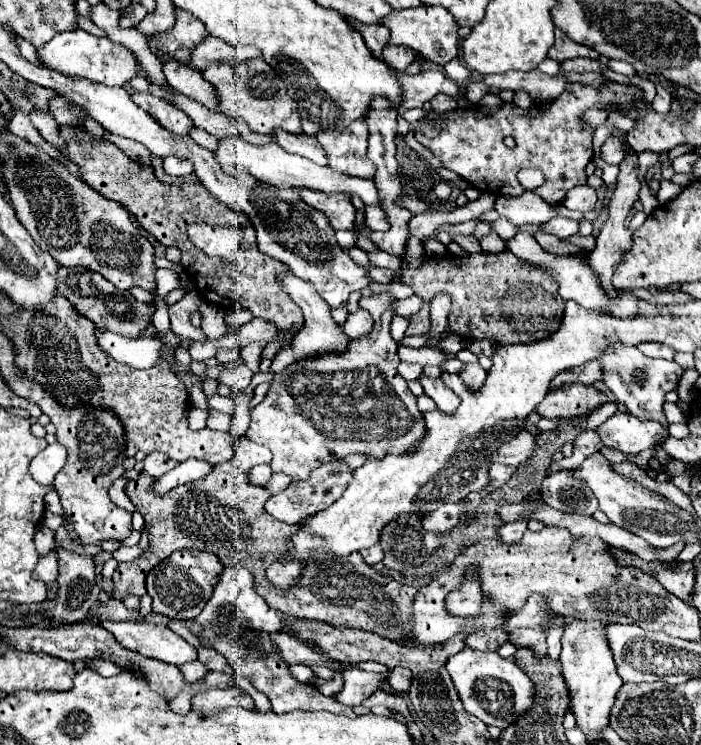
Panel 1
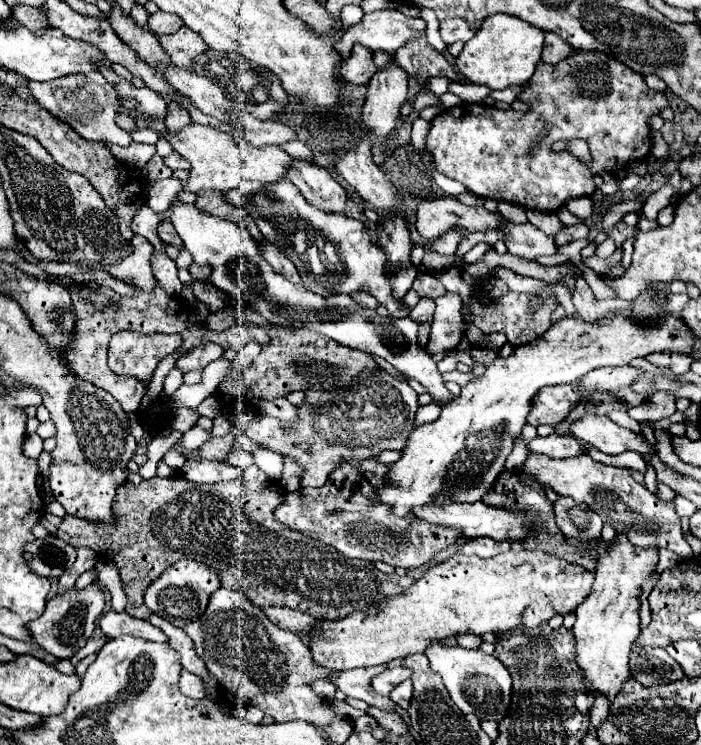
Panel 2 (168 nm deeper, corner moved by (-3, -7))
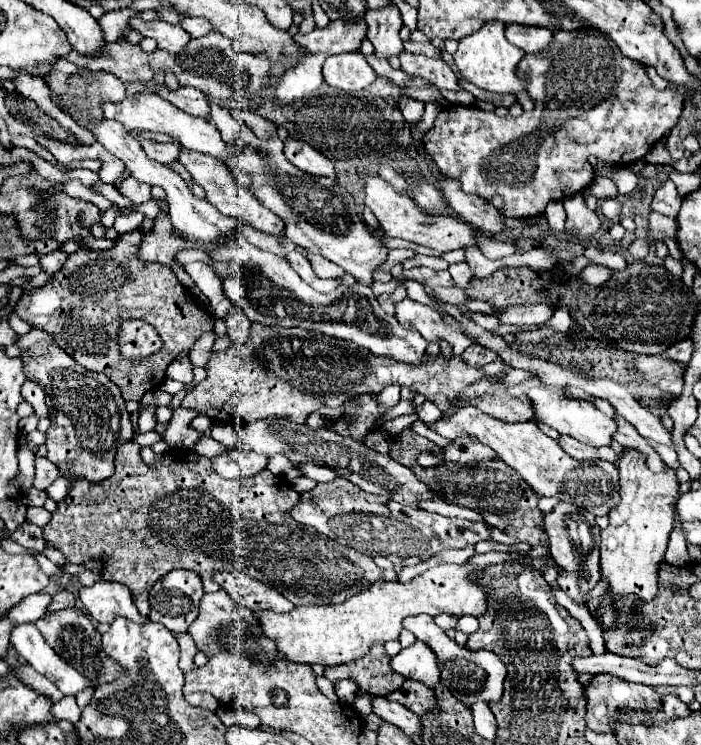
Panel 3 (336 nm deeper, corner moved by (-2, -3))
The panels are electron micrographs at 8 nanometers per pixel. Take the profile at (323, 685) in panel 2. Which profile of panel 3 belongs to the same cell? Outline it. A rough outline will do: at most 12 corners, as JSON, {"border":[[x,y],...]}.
{"border":[[354,680],[334,684],[342,704],[354,704],[360,688]]}

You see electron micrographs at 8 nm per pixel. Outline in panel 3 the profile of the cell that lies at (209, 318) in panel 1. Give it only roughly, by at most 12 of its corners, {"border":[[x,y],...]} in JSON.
{"border":[[172,362],[166,376],[178,382],[192,382],[192,362]]}

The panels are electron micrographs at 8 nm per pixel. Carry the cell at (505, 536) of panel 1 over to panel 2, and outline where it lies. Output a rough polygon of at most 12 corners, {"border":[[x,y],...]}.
{"border":[[473,538],[459,554],[477,554],[483,558],[507,552],[509,542],[491,538]]}

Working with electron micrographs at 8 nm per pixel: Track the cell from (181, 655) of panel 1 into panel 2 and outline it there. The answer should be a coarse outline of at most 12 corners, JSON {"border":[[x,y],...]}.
{"border":[[107,612],[99,628],[107,638],[123,634],[169,642],[161,628],[127,616]]}

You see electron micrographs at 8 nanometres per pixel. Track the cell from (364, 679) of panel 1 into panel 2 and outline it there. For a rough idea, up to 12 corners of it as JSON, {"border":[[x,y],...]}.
{"border":[[389,668],[373,676],[371,686],[387,696],[411,676],[409,668]]}

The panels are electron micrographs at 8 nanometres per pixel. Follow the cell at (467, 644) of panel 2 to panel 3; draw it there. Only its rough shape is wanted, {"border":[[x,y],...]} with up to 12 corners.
{"border":[[452,614],[434,616],[444,632],[456,628],[458,616]]}

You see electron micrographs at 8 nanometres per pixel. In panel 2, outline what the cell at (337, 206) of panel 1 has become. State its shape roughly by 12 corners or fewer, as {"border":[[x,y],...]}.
{"border":[[295,160],[287,176],[305,200],[343,212],[347,190],[325,168]]}

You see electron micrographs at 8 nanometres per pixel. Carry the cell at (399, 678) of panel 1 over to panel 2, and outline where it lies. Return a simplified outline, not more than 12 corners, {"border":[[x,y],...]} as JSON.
{"border":[[411,680],[401,682],[390,692],[390,699],[403,709],[410,704]]}

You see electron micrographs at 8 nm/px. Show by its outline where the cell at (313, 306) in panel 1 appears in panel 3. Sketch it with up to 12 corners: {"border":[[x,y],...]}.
{"border":[[180,148],[178,162],[222,214],[280,238],[280,216],[220,160]]}

